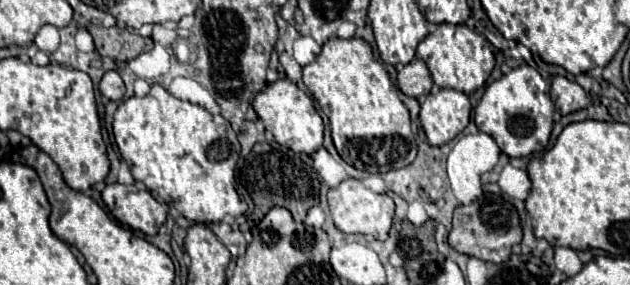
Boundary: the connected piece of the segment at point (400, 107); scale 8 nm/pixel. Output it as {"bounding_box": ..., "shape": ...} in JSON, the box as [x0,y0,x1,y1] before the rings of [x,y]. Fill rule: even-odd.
{"bounding_box":[303,38,417,174],"shape":[[[329,38],[317,60],[303,68],[303,84],[319,106],[325,106],[335,148],[347,164],[375,174],[405,168],[415,160],[417,144],[411,132],[409,110],[365,40]]]}

